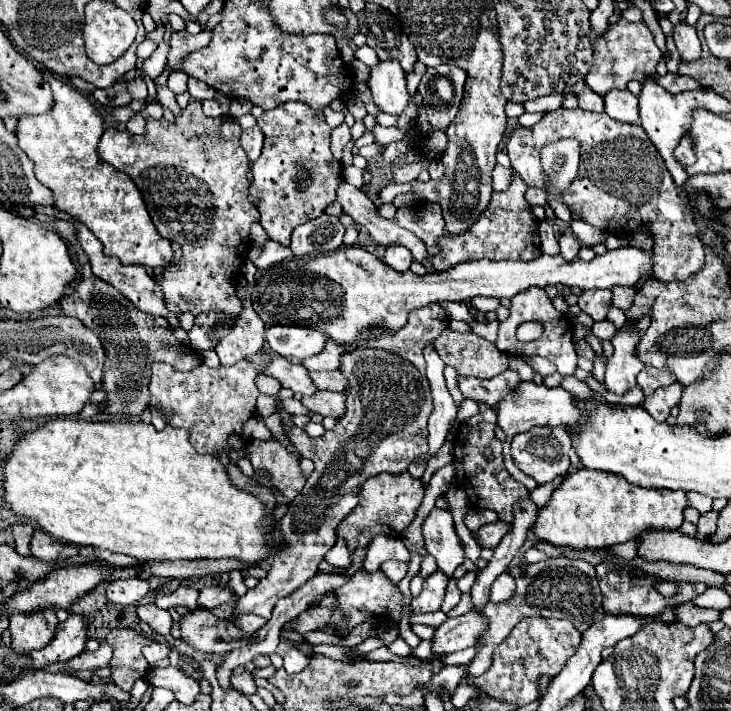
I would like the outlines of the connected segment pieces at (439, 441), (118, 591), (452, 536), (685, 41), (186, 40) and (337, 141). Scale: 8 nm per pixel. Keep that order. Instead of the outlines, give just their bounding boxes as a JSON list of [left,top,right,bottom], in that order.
[[423,344,457,458],[107,578,149,606],[423,510,463,576],[673,22,701,62],[155,30,211,86],[331,124,351,162]]

